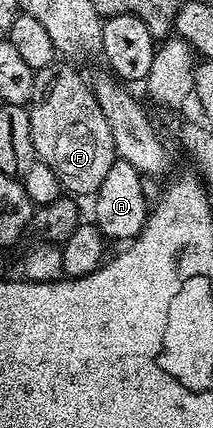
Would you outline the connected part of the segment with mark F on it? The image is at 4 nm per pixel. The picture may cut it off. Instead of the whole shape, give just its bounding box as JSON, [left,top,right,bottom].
[27,62,117,198]

